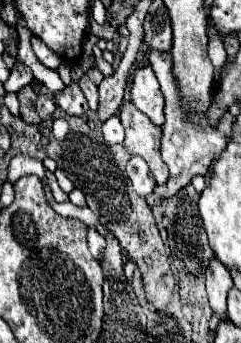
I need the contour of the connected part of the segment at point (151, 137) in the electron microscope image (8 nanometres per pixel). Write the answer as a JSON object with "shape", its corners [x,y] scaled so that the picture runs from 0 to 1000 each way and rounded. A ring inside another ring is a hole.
{"shape":[[[515,297],[498,309],[498,356],[523,385],[515,431],[548,455],[589,455],[622,484],[622,501],[647,519],[647,536],[680,536],[697,525],[697,490],[664,461],[664,397],[672,379],[548,309],[548,297]]]}

